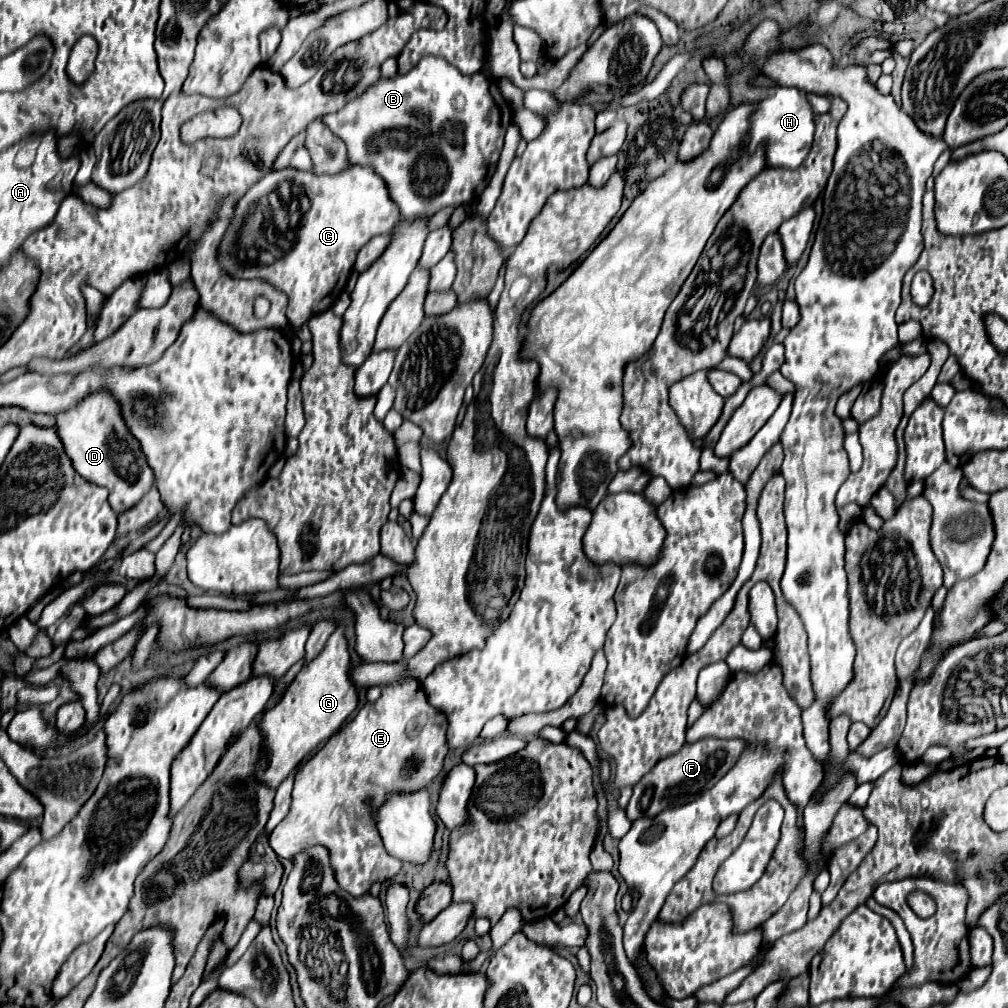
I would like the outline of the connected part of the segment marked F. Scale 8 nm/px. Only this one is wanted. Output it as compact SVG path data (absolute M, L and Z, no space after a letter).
M705 737L695 743L685 743L677 753L661 759L651 773L647 773L635 787L633 787L633 797L629 799L629 805L625 809L627 819L635 821L643 815L655 817L657 813L669 809L669 807L679 807L695 797L703 795L707 789L711 789L739 759L743 753L745 743L739 739L717 739L717 737Z

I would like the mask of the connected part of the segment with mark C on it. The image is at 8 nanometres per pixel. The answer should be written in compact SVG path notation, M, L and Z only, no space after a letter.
M349 167L337 175L273 171L237 201L235 217L219 243L219 265L231 277L263 279L281 289L287 295L289 325L299 329L313 315L331 309L345 289L359 249L375 235L389 235L399 219L387 185L371 167Z

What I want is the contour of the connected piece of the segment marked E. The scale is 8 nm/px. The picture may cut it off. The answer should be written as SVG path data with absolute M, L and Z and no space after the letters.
M405 681L403 685L385 687L383 695L373 705L363 705L355 719L349 721L341 733L331 737L331 741L327 741L317 757L297 773L291 811L269 835L271 849L279 857L293 861L295 855L299 855L303 849L309 849L309 845L323 845L331 853L331 869L335 869L335 881L339 881L339 887L355 897L369 893L373 883L391 883L403 869L403 863L395 857L387 857L375 825L375 811L391 795L421 791L437 779L449 753L445 731L447 717L429 705L419 681Z

